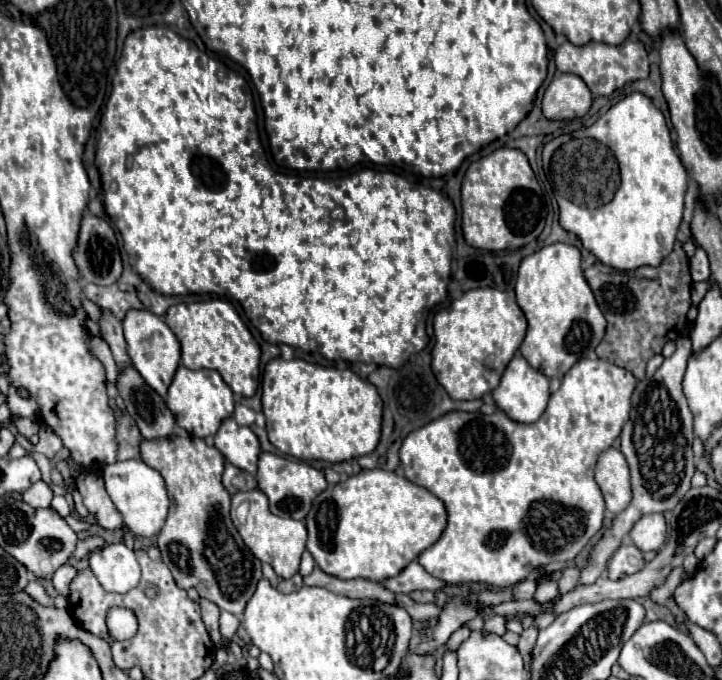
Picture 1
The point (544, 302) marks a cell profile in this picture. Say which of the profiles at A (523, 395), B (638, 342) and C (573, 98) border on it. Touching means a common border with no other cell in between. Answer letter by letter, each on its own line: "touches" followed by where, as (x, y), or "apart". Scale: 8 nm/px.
A: touches (534, 366)
B: touches (598, 306)
C: apart

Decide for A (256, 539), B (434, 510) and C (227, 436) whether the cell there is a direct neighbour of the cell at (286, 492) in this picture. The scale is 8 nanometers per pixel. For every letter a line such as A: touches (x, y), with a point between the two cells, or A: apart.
A: touches (272, 511)
B: touches (313, 500)
C: touches (257, 463)

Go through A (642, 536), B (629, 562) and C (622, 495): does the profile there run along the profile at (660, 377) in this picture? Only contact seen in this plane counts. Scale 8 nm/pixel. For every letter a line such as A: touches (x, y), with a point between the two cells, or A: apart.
A: touches (642, 516)
B: touches (611, 556)
C: touches (629, 481)

